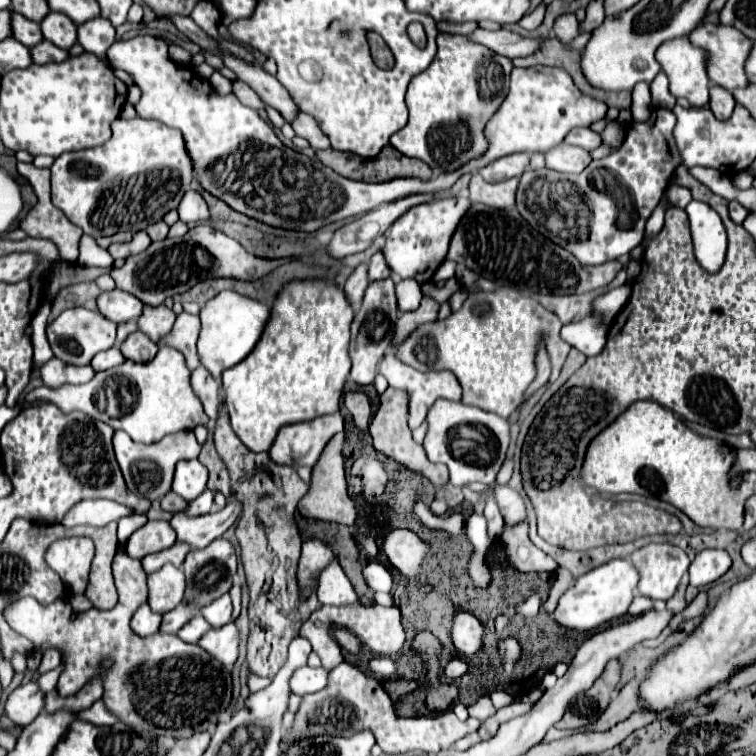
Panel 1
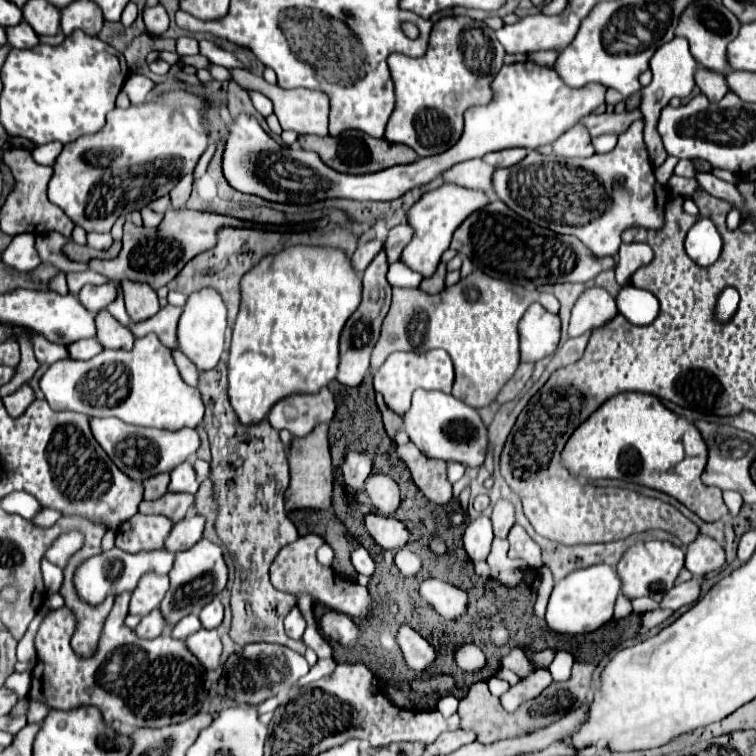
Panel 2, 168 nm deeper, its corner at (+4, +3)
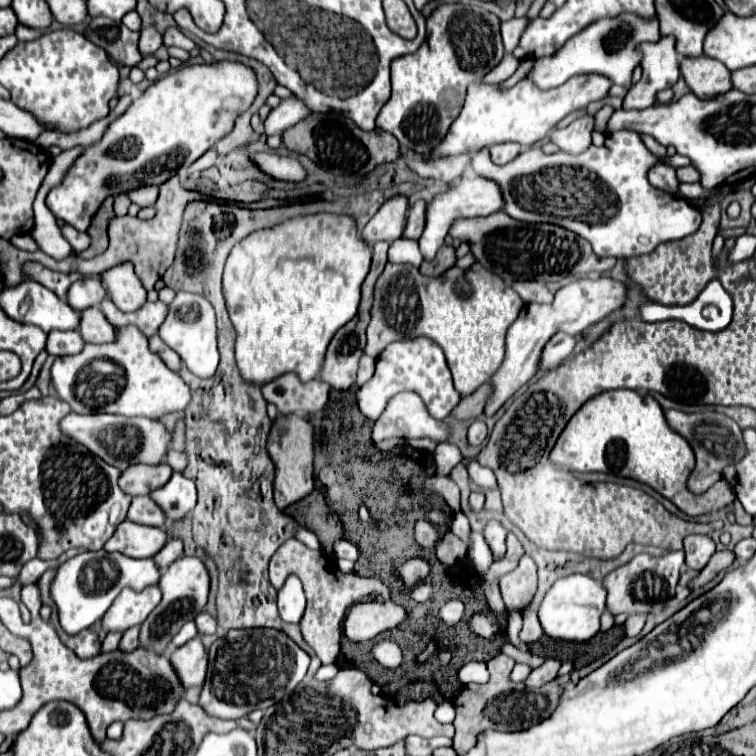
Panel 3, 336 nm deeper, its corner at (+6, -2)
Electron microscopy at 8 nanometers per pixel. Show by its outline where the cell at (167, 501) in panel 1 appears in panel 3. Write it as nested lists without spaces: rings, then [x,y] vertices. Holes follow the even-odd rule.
[[[135,464],[121,474],[119,486],[129,496],[145,496],[145,494],[151,494],[153,490],[165,486],[167,480],[171,478],[171,474],[173,474],[173,470],[169,464],[159,464],[159,466]]]

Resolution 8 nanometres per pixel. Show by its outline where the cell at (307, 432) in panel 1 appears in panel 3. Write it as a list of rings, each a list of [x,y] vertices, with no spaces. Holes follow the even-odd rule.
[[[285,374],[265,384],[261,390],[263,398],[269,404],[275,404],[279,414],[299,414],[309,418],[311,414],[325,410],[331,386],[327,386],[323,380],[311,380],[303,384],[295,374]]]

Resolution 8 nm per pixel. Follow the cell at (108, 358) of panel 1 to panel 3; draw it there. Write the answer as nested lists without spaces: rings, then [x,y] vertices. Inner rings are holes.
[[[51,332],[47,338],[47,352],[51,356],[71,356],[71,354],[79,354],[83,350],[85,342],[79,336],[79,332]]]

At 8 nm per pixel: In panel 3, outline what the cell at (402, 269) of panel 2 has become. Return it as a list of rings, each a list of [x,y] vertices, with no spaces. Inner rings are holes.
[[[399,238],[389,248],[389,262],[391,264],[409,264],[413,268],[419,268],[423,262],[423,256],[421,256],[415,240]]]

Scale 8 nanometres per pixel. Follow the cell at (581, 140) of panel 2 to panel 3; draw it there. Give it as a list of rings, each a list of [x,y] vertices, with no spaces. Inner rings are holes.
[[[585,116],[571,122],[567,128],[553,130],[549,140],[557,144],[561,152],[581,154],[591,146],[591,132],[593,132],[593,116]]]

